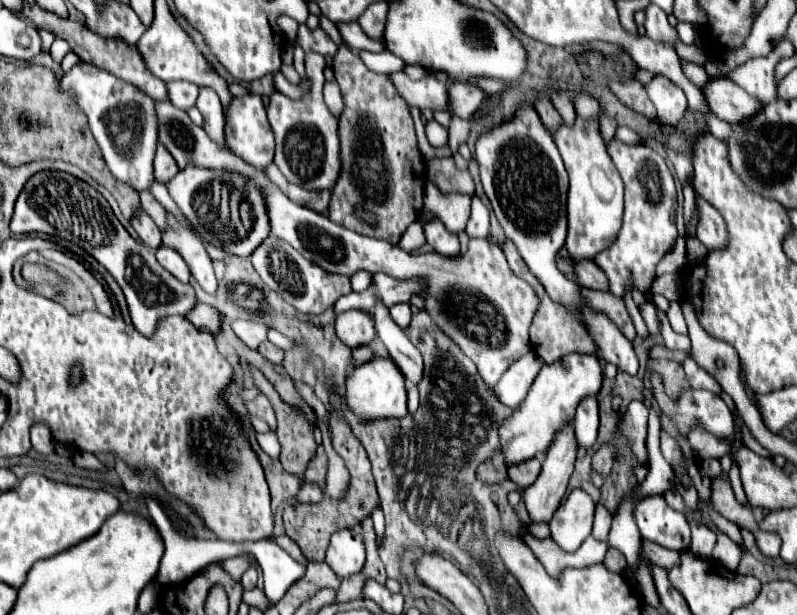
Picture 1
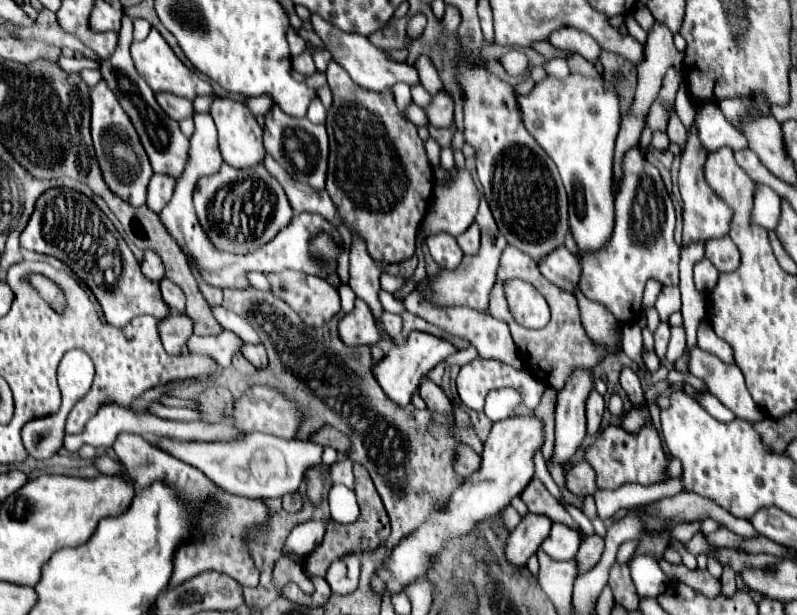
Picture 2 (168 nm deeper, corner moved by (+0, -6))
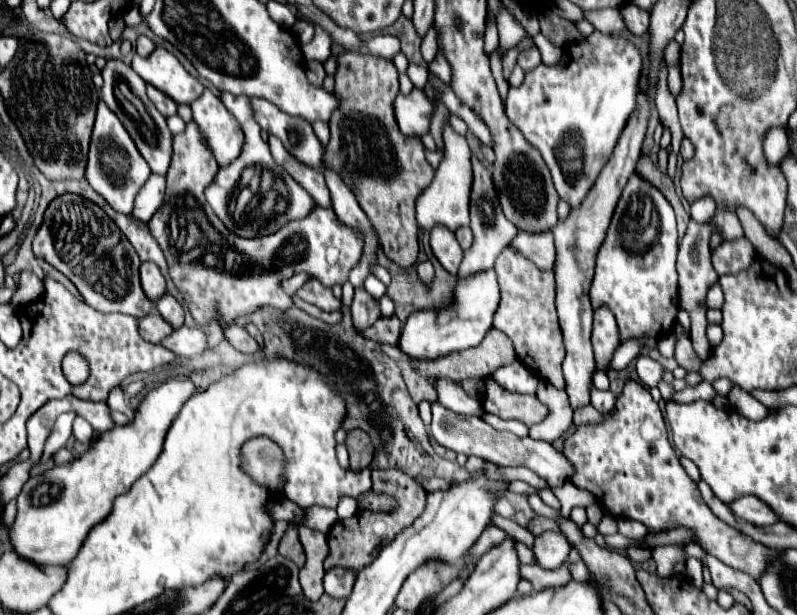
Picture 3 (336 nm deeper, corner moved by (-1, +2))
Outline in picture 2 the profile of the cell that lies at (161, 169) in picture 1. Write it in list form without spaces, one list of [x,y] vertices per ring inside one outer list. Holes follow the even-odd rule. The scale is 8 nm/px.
[[[153,175],[147,187],[147,207],[153,213],[161,213],[161,209],[169,203],[169,197],[173,193],[173,177],[165,177],[165,175]]]

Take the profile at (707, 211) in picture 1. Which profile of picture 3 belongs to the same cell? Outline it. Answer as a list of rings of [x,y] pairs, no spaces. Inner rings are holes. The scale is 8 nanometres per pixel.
[[[744,237],[742,241],[724,241],[716,249],[712,249],[712,265],[718,275],[738,273],[750,267],[754,255],[756,255],[754,247]]]

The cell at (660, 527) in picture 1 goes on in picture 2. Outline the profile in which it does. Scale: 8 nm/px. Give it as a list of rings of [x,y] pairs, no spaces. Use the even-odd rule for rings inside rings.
[[[673,543],[671,547],[677,549],[677,553],[683,557],[683,565],[685,565],[685,567],[689,567],[689,569],[697,569],[697,559],[683,547],[683,543]]]

